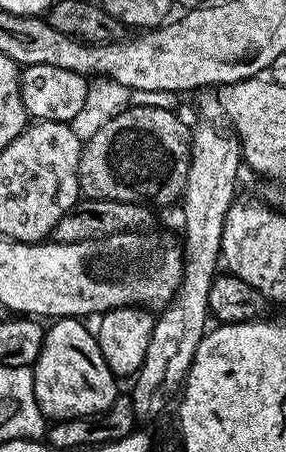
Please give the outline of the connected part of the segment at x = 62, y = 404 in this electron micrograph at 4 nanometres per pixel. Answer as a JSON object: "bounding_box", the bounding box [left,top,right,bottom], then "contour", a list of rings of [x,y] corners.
{"bounding_box":[34,317,119,419],"contour":[[[60,317],[46,329],[44,347],[34,362],[34,394],[42,416],[47,419],[91,417],[103,413],[119,397],[119,382],[104,363],[98,338],[86,330],[87,322],[76,317]]]}

